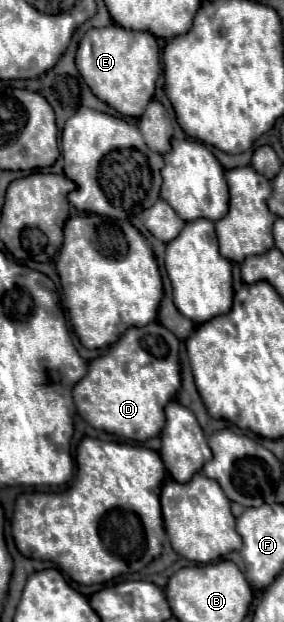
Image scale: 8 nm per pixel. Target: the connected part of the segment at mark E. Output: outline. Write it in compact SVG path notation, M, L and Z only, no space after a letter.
M115 23L89 29L77 47L75 63L89 89L125 117L141 117L147 103L153 99L155 81L161 73L157 39L147 31L127 31Z

